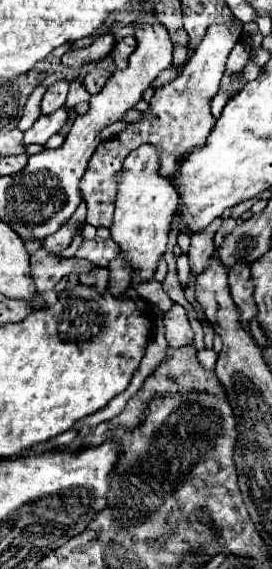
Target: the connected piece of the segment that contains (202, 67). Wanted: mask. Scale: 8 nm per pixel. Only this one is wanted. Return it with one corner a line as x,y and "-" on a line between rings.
230,23
228,25
212,25
202,39
198,51
188,59
182,73
172,79
170,83
156,89
150,107
142,113
142,121
130,123
124,131
120,131
112,141
100,143
90,159
90,165
86,173
80,179
80,195
86,203
88,215
86,223
94,227
110,227
112,215
114,215
114,199
116,199
116,173
120,171
126,155
134,151
134,147
140,147
142,143
154,143
158,147
160,159
162,159
162,175
170,177
182,157
186,157
196,147
202,147
206,143
206,137
210,135
216,119
210,113
210,103
214,95
220,89
220,79
224,75
226,59
236,45
242,31
242,23

